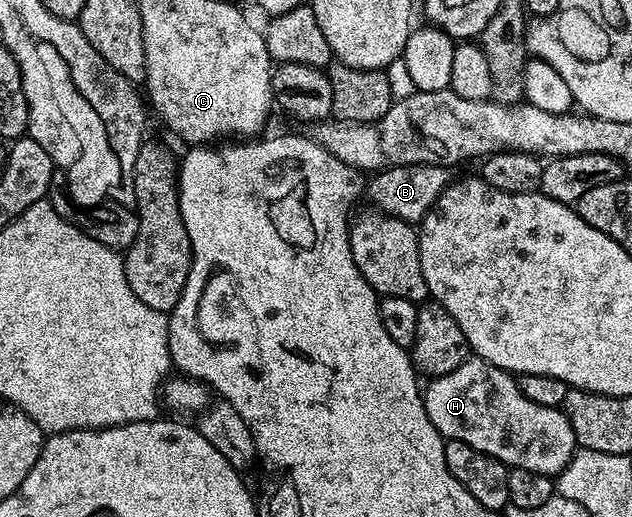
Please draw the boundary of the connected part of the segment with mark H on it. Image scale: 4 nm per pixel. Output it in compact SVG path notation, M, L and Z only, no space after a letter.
M469 359L461 363L446 377L430 378L431 386L422 390L425 411L431 416L433 427L447 441L464 441L477 451L490 457L496 457L502 465L511 469L537 471L548 475L557 475L574 455L577 448L573 427L568 425L567 418L559 409L543 409L541 403L529 403L525 395L519 393L518 380L503 369L495 369L493 363Z

